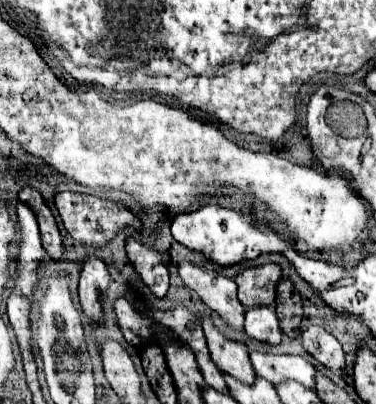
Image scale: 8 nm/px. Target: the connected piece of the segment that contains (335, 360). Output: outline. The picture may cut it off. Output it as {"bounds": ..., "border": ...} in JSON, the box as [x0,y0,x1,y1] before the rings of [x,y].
{"bounds":[302,325,344,375],"border":[[[310,325],[302,333],[302,347],[306,353],[310,353],[318,363],[328,367],[332,373],[342,375],[344,371],[342,345],[334,335],[324,331],[320,325]]]}

